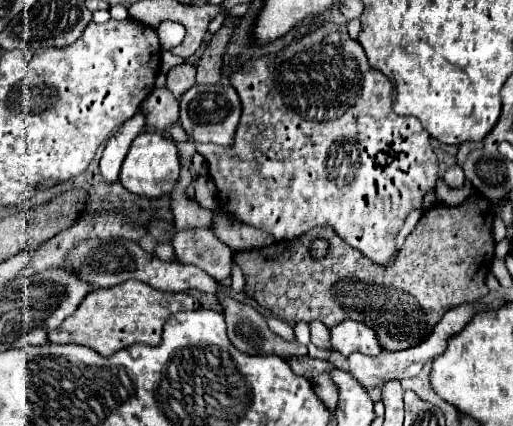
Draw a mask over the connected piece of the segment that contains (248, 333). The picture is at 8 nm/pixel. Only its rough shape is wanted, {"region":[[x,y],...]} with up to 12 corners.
{"region":[[220,297],[228,339],[250,355],[308,355],[274,335],[264,317]]}

